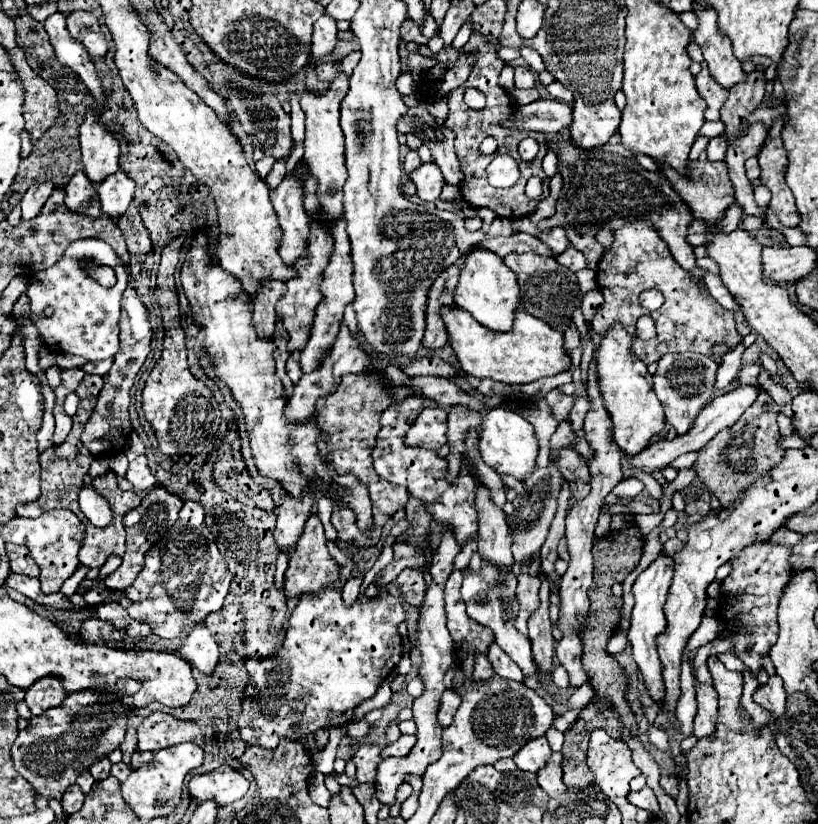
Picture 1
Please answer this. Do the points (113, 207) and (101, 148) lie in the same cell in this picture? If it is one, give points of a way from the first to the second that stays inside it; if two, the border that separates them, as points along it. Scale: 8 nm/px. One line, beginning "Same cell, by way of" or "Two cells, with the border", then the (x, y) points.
Two cells, with the border (96, 185), (103, 182), (105, 178), (108, 178), (108, 175), (111, 175), (112, 173), (118, 171), (120, 167)

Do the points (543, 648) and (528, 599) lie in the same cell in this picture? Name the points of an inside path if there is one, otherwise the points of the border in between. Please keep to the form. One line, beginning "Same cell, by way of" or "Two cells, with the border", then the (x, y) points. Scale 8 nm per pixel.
Two cells, with the border (527, 634), (527, 620), (540, 606), (539, 588), (541, 581), (538, 576)

